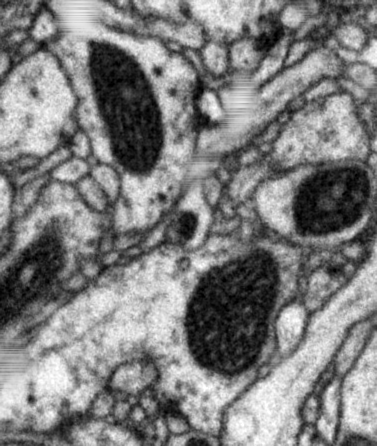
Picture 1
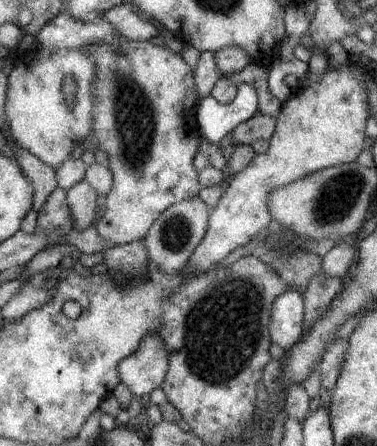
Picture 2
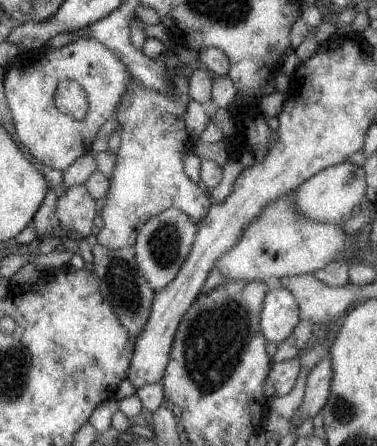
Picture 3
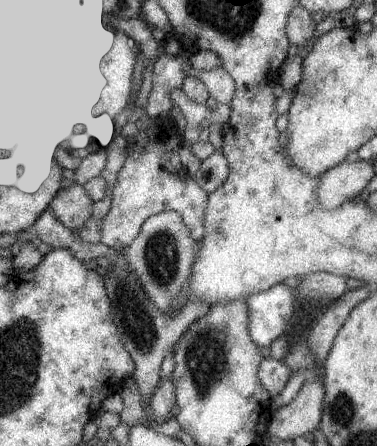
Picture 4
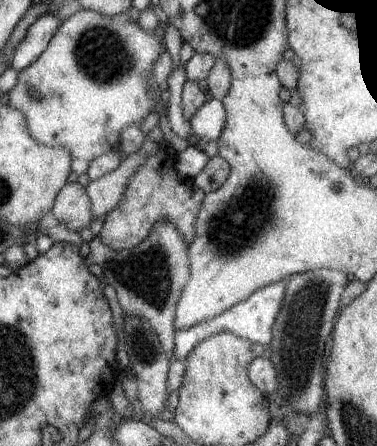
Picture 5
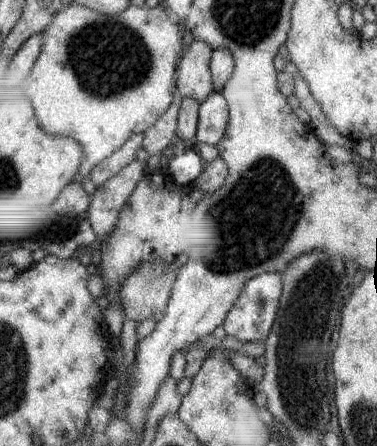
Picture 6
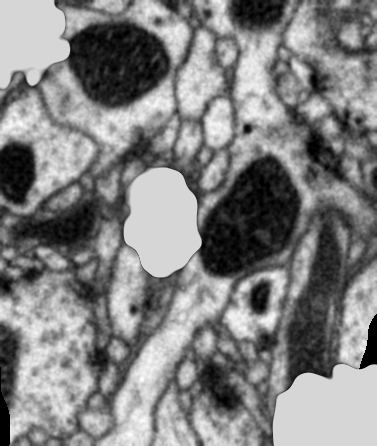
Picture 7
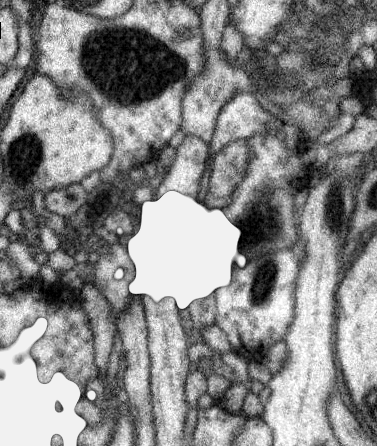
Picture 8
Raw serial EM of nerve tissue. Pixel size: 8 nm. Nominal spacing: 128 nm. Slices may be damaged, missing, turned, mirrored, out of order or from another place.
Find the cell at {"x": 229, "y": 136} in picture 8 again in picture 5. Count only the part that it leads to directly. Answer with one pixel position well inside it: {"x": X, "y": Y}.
{"x": 208, "y": 121}

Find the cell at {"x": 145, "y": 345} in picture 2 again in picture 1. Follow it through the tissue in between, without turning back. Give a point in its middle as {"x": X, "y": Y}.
{"x": 134, "y": 378}

